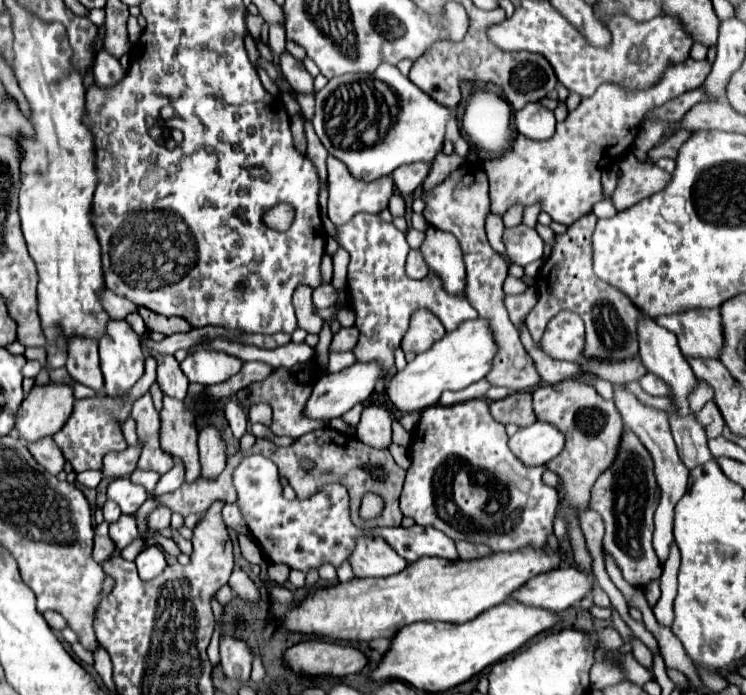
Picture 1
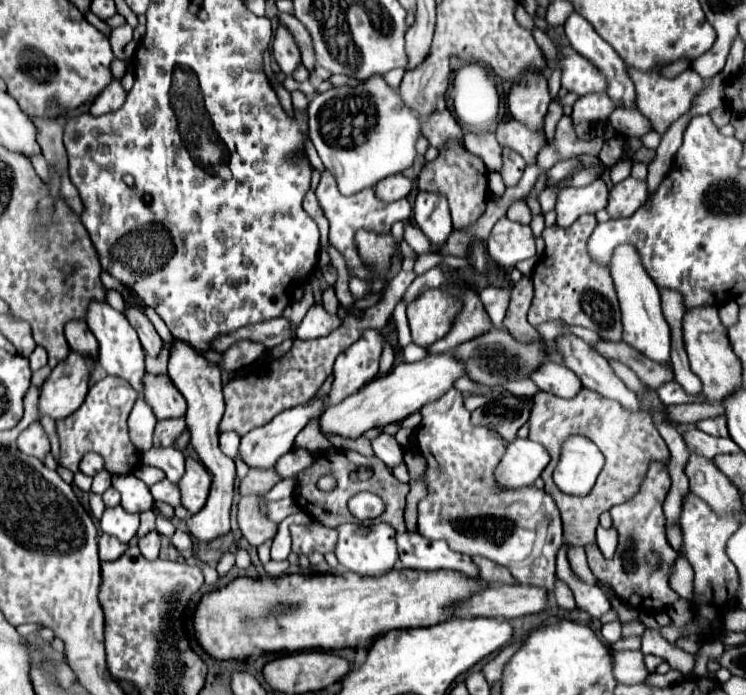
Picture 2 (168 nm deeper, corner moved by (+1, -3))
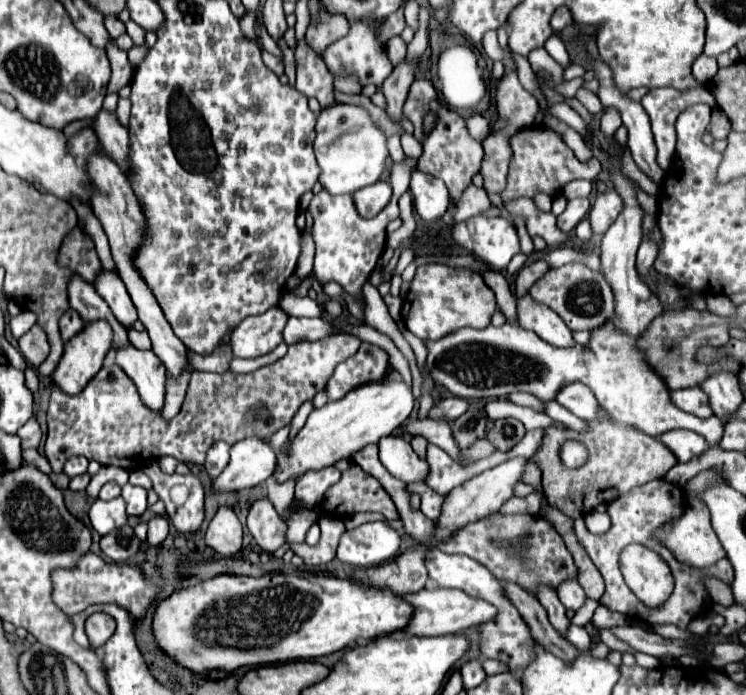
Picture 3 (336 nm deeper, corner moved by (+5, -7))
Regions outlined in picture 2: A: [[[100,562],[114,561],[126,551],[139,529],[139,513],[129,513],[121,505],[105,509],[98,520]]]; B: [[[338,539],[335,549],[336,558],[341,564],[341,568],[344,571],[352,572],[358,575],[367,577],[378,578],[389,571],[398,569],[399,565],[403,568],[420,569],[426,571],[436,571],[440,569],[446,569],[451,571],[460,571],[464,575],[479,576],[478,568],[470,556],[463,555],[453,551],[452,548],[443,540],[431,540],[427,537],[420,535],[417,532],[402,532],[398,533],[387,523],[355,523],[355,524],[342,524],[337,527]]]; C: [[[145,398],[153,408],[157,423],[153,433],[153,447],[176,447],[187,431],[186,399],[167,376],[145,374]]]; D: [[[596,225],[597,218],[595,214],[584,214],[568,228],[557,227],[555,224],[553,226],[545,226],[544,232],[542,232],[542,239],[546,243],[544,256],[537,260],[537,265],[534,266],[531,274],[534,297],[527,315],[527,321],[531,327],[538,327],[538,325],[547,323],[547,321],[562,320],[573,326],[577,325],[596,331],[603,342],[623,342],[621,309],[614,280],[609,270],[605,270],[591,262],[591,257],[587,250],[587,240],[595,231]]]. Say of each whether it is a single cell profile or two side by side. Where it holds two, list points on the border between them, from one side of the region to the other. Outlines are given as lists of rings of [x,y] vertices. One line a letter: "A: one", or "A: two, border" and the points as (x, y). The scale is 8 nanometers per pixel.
A: two, border (100, 532), (103, 531), (111, 534), (128, 544)
B: two, border (397, 534), (394, 537), (394, 541), (400, 564)
C: two, border (184, 418), (167, 418), (163, 421), (157, 421)
D: one

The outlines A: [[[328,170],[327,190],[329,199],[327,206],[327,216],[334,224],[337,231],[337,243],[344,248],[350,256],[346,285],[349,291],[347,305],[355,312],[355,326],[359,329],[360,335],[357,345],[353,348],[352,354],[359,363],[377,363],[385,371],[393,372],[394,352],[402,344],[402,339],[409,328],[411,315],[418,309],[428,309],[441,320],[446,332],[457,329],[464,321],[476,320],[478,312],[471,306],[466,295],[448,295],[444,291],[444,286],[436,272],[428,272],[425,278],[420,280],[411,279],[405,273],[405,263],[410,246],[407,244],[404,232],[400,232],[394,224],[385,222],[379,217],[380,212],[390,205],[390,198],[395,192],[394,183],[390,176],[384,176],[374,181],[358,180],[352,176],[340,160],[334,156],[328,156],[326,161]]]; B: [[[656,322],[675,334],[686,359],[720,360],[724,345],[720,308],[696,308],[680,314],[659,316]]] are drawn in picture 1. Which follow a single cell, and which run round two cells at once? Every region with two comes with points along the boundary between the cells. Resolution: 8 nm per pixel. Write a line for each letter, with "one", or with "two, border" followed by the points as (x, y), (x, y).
A: two, border (378, 215), (371, 212), (358, 212), (347, 223), (336, 227)
B: one

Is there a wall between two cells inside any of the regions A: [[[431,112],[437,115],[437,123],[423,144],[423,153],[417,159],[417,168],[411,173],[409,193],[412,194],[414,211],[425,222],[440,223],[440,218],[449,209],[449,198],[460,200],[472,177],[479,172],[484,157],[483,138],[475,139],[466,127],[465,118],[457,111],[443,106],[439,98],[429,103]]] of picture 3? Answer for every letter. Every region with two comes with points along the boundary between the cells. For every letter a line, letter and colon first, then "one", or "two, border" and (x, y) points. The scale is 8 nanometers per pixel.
A: two, border (416, 168), (420, 168), (439, 178), (450, 196)

